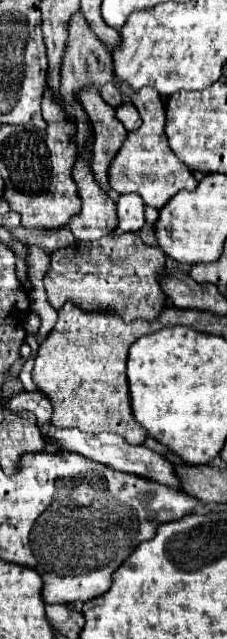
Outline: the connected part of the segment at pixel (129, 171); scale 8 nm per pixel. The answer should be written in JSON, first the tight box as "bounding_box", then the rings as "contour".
{"bounding_box":[108,83,198,209],"contour":[[[122,83],[120,91],[140,111],[142,125],[136,131],[128,133],[120,151],[112,159],[110,169],[108,169],[110,185],[116,193],[138,193],[146,205],[160,209],[178,191],[196,189],[198,181],[192,175],[192,171],[188,167],[184,167],[182,161],[178,161],[178,157],[172,153],[172,149],[168,145],[168,137],[164,133],[164,105],[162,105],[162,97],[158,97],[156,89],[144,87],[140,91],[134,91]]]}

